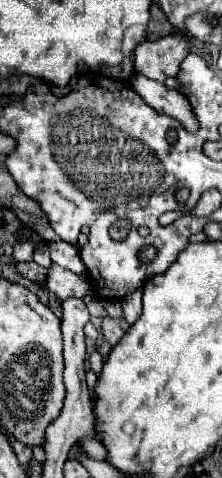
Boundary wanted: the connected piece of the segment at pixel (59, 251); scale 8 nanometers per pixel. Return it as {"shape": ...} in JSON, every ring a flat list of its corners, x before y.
{"shape":[[49,243,49,249,51,249,51,259,53,263,73,271,73,273,79,273,79,275,87,275,87,269,79,257,79,249,77,247,71,247,67,243]]}

